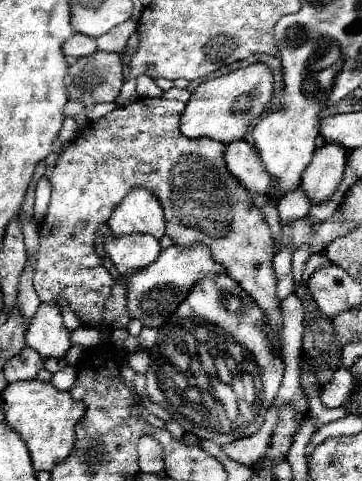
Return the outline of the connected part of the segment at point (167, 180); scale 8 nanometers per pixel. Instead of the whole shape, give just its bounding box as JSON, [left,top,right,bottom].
[34,99,282,341]

